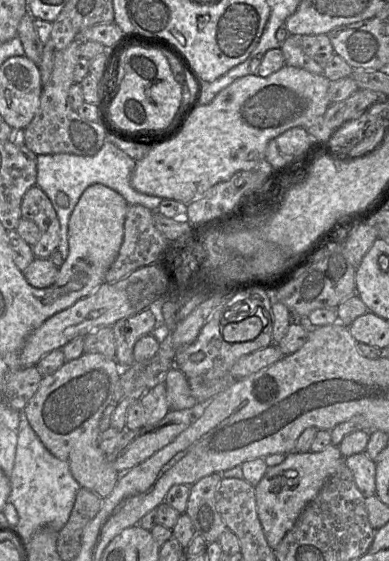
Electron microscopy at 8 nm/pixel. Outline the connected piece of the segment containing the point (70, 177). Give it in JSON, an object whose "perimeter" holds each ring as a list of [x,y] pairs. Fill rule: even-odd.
{"perimeter":[[[105,136],[105,143],[102,148],[98,151],[97,154],[94,156],[80,156],[74,154],[47,154],[47,155],[37,155],[37,179],[36,179],[36,186],[38,186],[50,199],[52,206],[54,207],[57,217],[60,223],[60,242],[58,246],[58,251],[61,253],[64,260],[68,257],[69,254],[69,243],[68,243],[68,227],[69,227],[69,220],[70,216],[77,205],[81,195],[83,192],[93,184],[102,184],[105,185],[116,192],[118,192],[128,203],[128,205],[142,205],[151,211],[157,211],[159,205],[162,202],[162,198],[157,196],[151,196],[142,194],[136,191],[131,183],[131,175],[135,168],[136,161],[130,158],[126,153],[120,150],[117,146],[115,146],[112,142],[106,141]],[[63,192],[69,198],[69,205],[67,208],[62,208],[58,205],[56,201],[57,195]]]}

